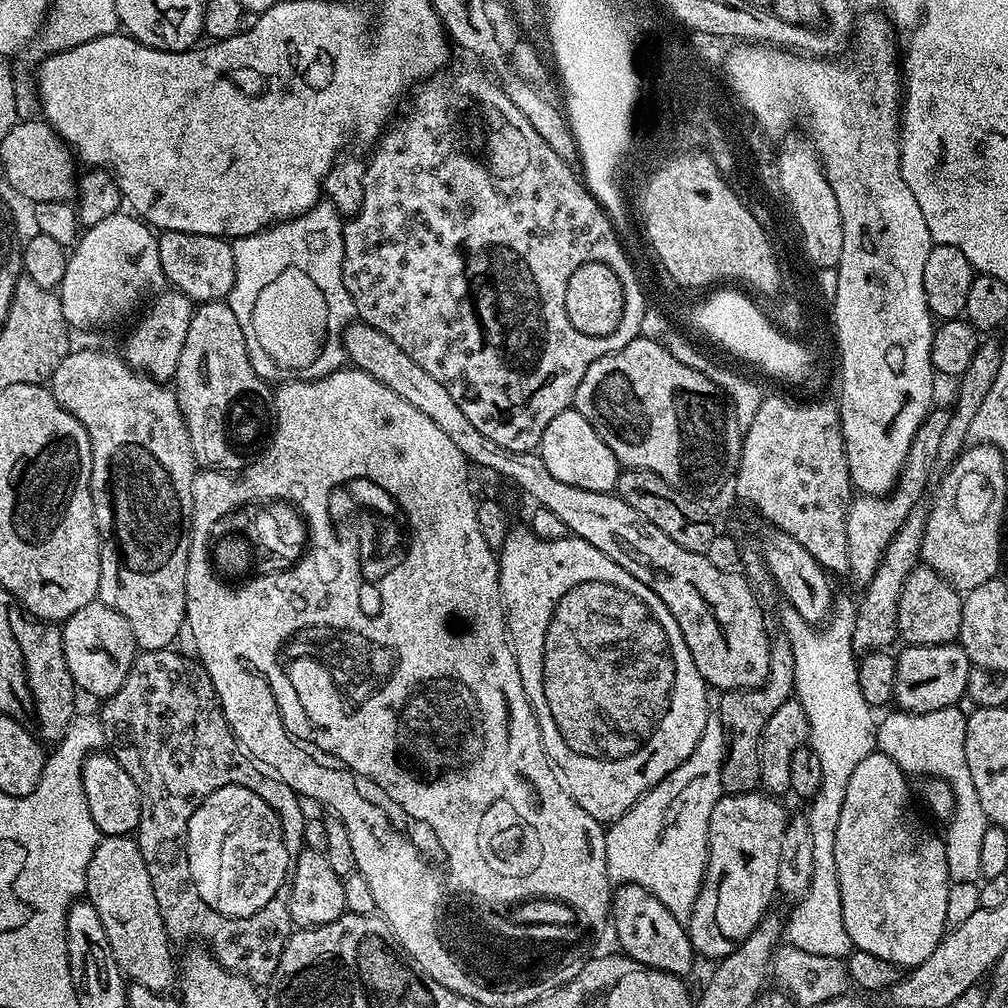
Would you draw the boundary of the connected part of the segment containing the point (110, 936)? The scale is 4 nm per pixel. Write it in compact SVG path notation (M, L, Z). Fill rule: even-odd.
M105 836L100 839L86 870L84 891L88 903L94 906L94 910L98 910L102 930L106 930L108 948L114 954L125 977L133 984L141 984L161 994L167 993L168 987L175 980L177 983L178 964L177 961L176 964L172 961L173 945L170 943L168 931L164 928L164 915L160 913L158 898L154 894L150 870L146 870L142 850L132 836Z

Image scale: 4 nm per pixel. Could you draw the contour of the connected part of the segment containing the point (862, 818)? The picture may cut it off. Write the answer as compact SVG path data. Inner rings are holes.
M877 750L869 751L858 766L854 766L854 774L850 774L850 782L846 786L846 802L842 802L842 815L838 817L838 834L834 834L834 866L838 874L838 886L842 898L842 922L846 926L846 934L850 934L855 951L874 954L874 958L882 958L896 965L901 970L911 970L918 967L940 945L946 935L947 892L950 885L948 867L946 866L946 846L939 835L935 836L914 813L908 809L909 777L896 765L893 758Z

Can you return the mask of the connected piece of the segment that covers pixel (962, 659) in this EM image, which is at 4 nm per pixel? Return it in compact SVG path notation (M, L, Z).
M959 643L951 644L914 644L903 649L904 653L896 656L896 681L892 695L895 707L905 714L917 712L926 714L930 710L942 710L961 703L966 696L966 682L973 664L968 660Z

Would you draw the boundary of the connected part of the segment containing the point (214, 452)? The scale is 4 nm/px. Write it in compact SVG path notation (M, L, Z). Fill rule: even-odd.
M210 300L195 305L190 330L186 330L186 342L182 342L182 354L178 358L174 391L184 415L186 430L190 434L192 455L201 469L236 470L241 467L242 460L237 449L228 444L226 421L230 415L228 407L239 398L240 392L246 391L247 388L256 388L260 384L260 376L248 357L248 344L250 348L249 337L245 336L238 318L234 318L234 310L225 301Z

